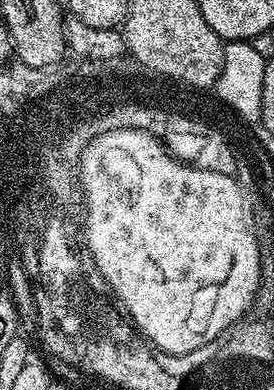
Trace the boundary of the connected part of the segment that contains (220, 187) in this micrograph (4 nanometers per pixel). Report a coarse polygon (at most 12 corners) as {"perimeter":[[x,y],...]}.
{"perimeter":[[160,138],[79,156],[92,266],[164,354],[257,282],[247,202]]}

